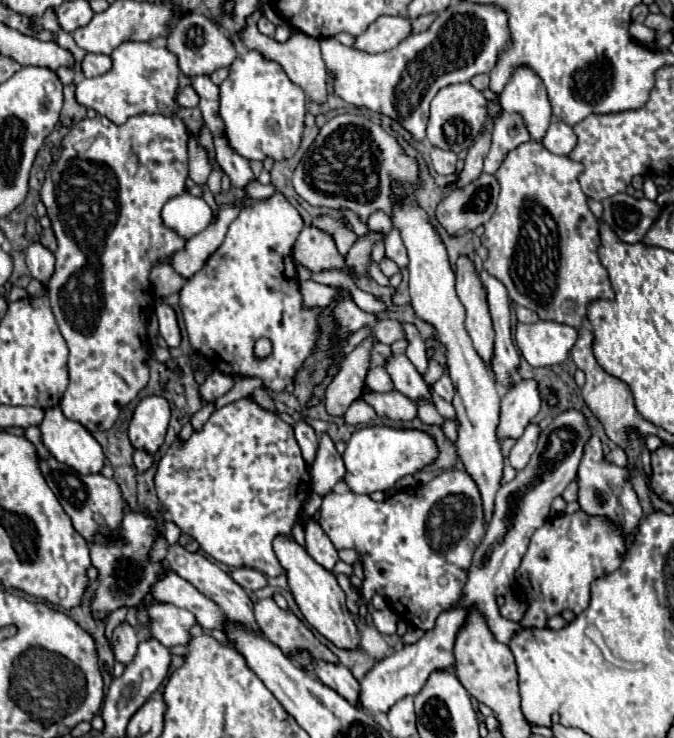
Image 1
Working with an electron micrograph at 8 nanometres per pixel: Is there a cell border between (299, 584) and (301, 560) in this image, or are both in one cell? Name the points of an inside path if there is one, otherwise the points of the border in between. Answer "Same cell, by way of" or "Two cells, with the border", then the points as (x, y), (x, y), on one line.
Same cell, by way of (294, 568)

